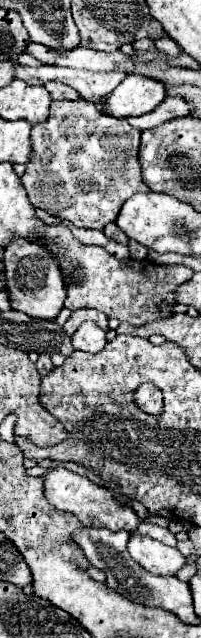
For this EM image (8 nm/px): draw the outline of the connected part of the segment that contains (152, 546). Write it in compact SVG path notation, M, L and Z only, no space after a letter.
M131 534L127 548L133 560L151 574L175 574L185 564L185 556L181 556L177 548L165 546L149 536Z

